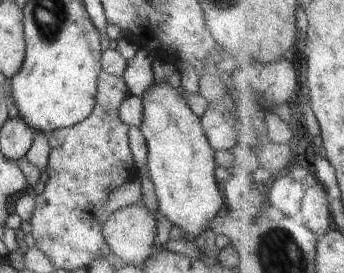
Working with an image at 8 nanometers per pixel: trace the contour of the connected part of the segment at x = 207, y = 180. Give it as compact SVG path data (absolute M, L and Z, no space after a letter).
M165 81L152 83L151 88L139 96L143 104L143 119L138 128L147 144L149 178L154 184L159 209L173 225L182 228L185 238L193 239L208 228L212 218L226 210L215 153L208 144L200 119L190 109L181 92L182 90L173 88Z

